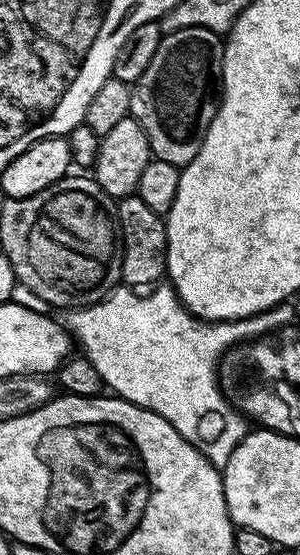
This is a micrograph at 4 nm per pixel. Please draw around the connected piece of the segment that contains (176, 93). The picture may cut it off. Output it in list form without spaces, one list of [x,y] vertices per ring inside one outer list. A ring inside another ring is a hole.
[[[183,28],[162,37],[158,50],[147,64],[147,72],[132,83],[130,115],[147,132],[149,153],[184,168],[199,152],[207,128],[217,114],[223,93],[221,69],[225,63],[222,35],[207,28]]]

